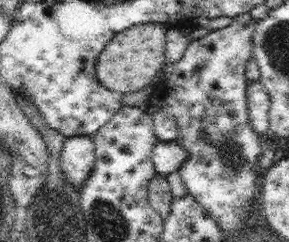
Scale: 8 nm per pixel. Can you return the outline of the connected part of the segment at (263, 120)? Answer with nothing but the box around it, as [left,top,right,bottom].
[246,81,270,134]

